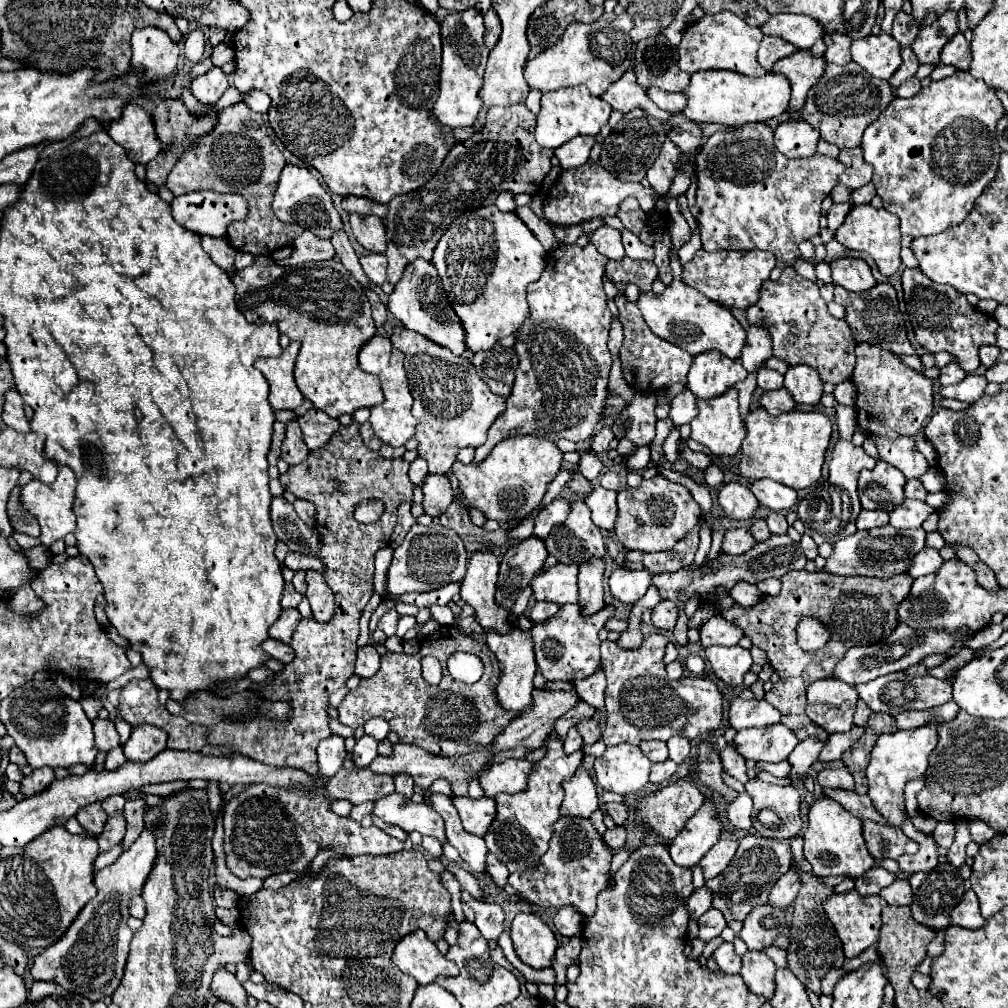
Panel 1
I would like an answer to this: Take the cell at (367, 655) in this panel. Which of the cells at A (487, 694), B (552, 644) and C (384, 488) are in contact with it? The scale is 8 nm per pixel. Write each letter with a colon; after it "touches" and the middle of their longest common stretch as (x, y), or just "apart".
A: touches (375, 672)
B: apart
C: touches (354, 661)

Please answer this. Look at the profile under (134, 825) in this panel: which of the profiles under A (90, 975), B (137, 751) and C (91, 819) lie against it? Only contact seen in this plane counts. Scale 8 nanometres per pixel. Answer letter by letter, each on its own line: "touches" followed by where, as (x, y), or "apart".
A: touches (135, 840)
B: apart
C: apart

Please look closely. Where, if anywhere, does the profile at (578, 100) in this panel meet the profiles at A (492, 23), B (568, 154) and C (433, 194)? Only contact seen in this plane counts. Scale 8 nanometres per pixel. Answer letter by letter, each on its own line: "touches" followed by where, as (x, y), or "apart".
A: apart
B: touches (575, 137)
C: touches (535, 138)

